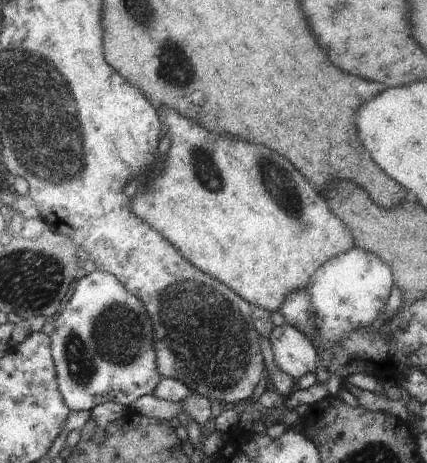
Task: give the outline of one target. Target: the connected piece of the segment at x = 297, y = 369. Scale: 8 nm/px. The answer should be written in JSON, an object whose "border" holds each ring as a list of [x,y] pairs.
{"border":[[[291,325],[274,326],[265,340],[272,350],[270,361],[295,381],[304,374],[313,373],[319,363],[313,342]]]}

